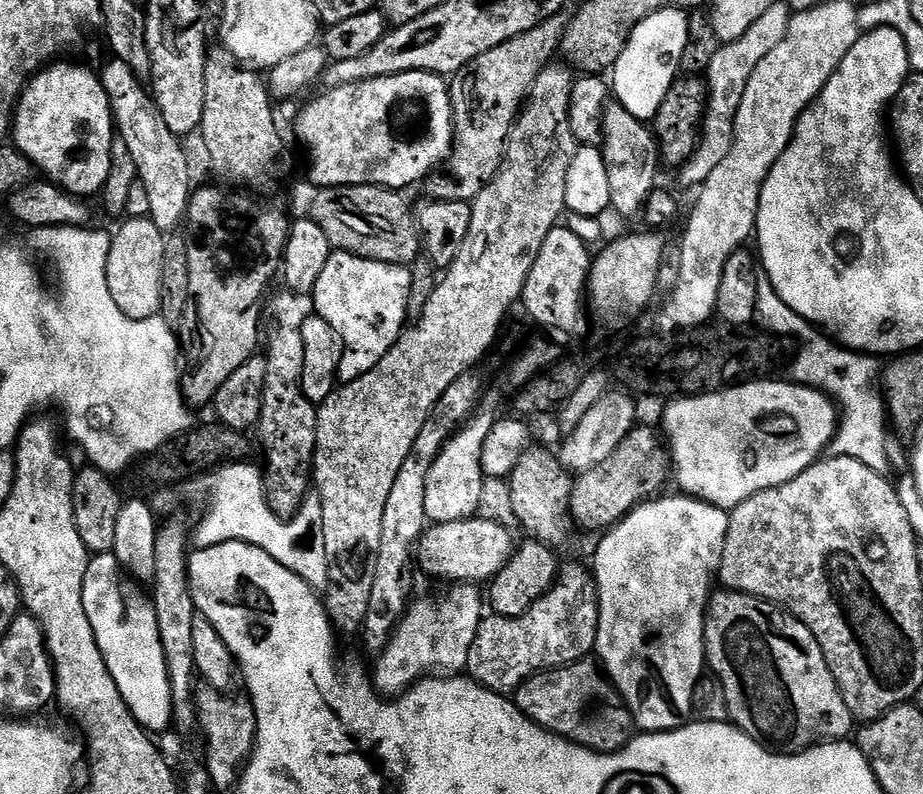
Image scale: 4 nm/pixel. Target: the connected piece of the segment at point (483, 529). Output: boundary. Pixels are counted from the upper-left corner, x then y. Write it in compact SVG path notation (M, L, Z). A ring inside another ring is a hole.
M459 520L445 524L427 525L414 549L414 560L424 572L432 576L445 576L448 582L491 582L506 566L506 562L513 554L512 532L504 524L496 520Z

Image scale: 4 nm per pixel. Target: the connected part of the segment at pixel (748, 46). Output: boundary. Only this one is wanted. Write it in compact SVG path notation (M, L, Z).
M777 2L738 38L729 44L721 43L718 54L710 62L706 73L708 85L708 102L704 113L704 123L700 134L700 142L696 145L694 154L679 169L680 180L686 187L695 189L704 183L704 180L712 171L730 154L732 142L736 139L736 115L738 106L742 106L742 94L746 94L746 82L750 82L750 74L754 74L754 66L786 38L786 30L793 18L793 11L787 3Z

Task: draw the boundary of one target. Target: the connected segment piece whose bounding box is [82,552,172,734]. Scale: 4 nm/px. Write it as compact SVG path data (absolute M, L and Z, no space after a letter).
M111 552L93 555L88 562L86 582L82 586L82 602L86 606L86 618L90 618L90 626L94 626L94 638L98 638L98 650L102 650L102 658L106 658L106 666L118 682L118 690L130 706L134 718L149 733L157 734L164 727L172 724L172 695L170 694L170 678L166 674L166 660L162 654L162 642L158 638L158 618L151 603L136 600L132 608L136 612L127 612L120 599L124 596L125 573Z

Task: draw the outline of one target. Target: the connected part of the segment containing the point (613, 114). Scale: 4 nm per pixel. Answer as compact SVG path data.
M612 102L604 109L602 118L602 151L606 174L610 177L610 194L607 201L611 211L620 216L639 217L644 211L648 195L657 187L656 164L661 163L656 137L649 125L634 118L630 110Z

